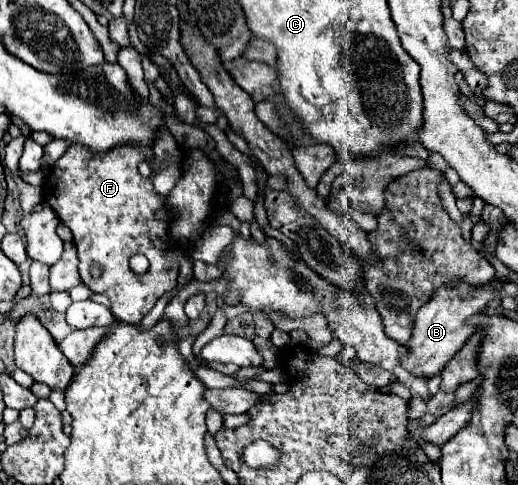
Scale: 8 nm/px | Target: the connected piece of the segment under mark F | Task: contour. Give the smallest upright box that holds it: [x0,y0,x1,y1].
[44,143,178,325]

